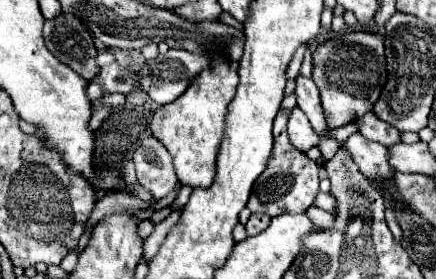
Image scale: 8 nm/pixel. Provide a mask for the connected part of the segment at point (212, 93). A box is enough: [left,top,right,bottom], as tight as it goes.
[152,60,238,188]

